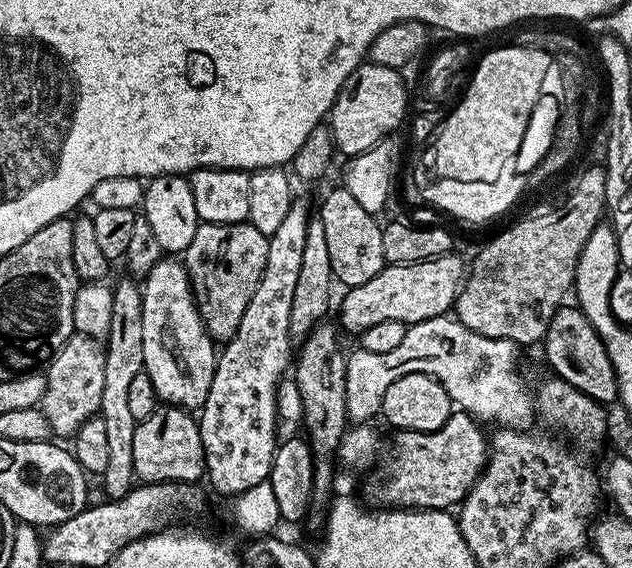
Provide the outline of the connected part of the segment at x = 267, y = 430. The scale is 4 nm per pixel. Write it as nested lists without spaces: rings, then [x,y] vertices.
[[[300,200],[293,201],[290,212],[282,219],[282,225],[268,235],[266,248],[266,268],[262,272],[262,280],[258,280],[258,288],[242,314],[242,324],[238,324],[238,332],[223,343],[216,360],[214,380],[210,380],[210,392],[206,396],[206,404],[198,411],[202,448],[204,449],[204,473],[209,482],[220,494],[235,496],[254,488],[254,484],[267,482],[268,473],[274,460],[274,452],[278,445],[276,438],[276,389],[280,379],[285,377],[287,368],[294,358],[294,339],[290,337],[290,303],[294,301],[294,288],[298,280],[298,272],[302,265],[303,249],[306,248],[306,228],[310,211]]]

